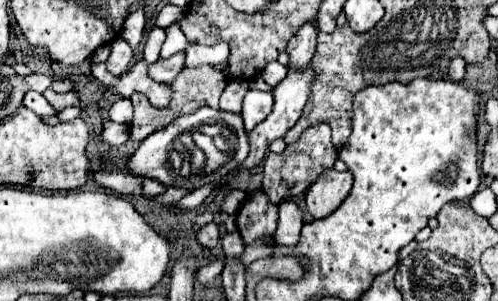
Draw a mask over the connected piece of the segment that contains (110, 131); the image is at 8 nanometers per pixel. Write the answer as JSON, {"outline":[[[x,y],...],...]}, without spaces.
{"outline":[[[104,121],[102,123],[102,139],[108,145],[124,145],[128,141],[128,127],[114,123],[114,121]]]}

